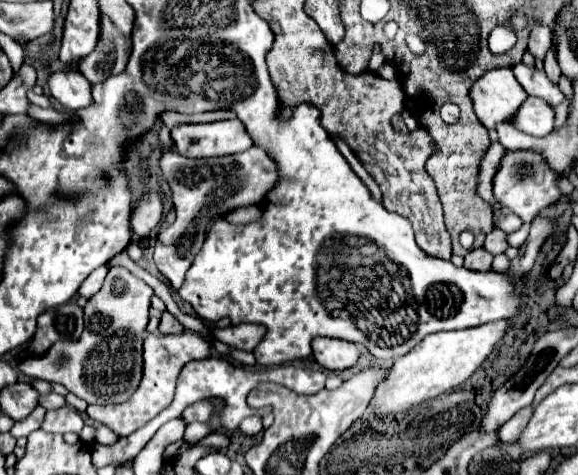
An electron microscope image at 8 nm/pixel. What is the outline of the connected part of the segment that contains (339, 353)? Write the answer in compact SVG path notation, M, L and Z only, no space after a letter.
M315 337L313 343L313 357L315 361L331 371L341 371L353 367L359 359L359 351L355 343L343 339L329 339L329 337Z

